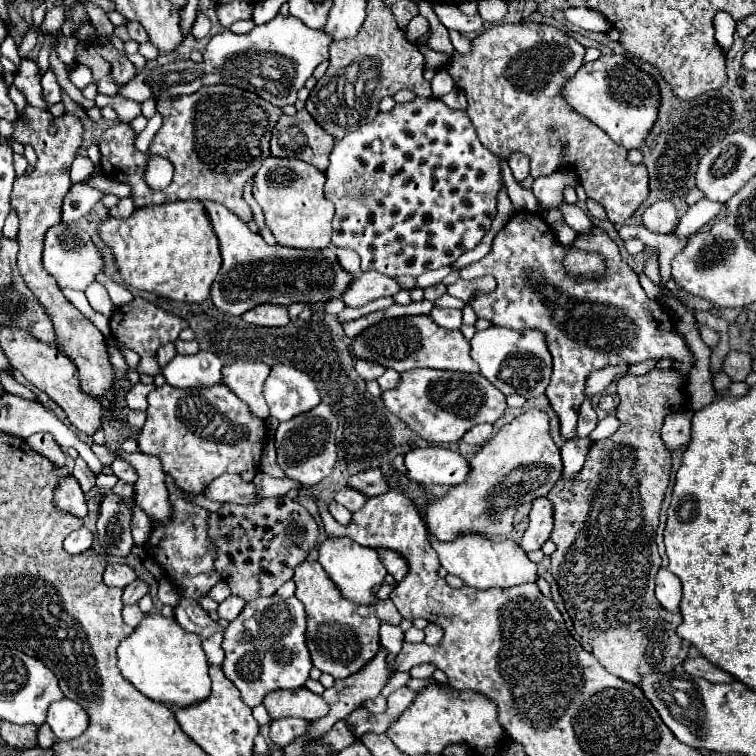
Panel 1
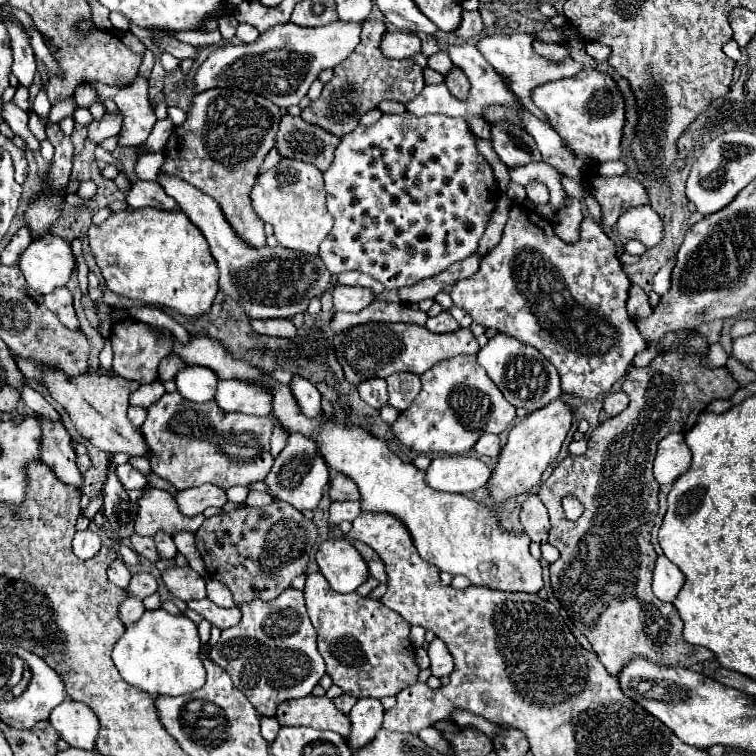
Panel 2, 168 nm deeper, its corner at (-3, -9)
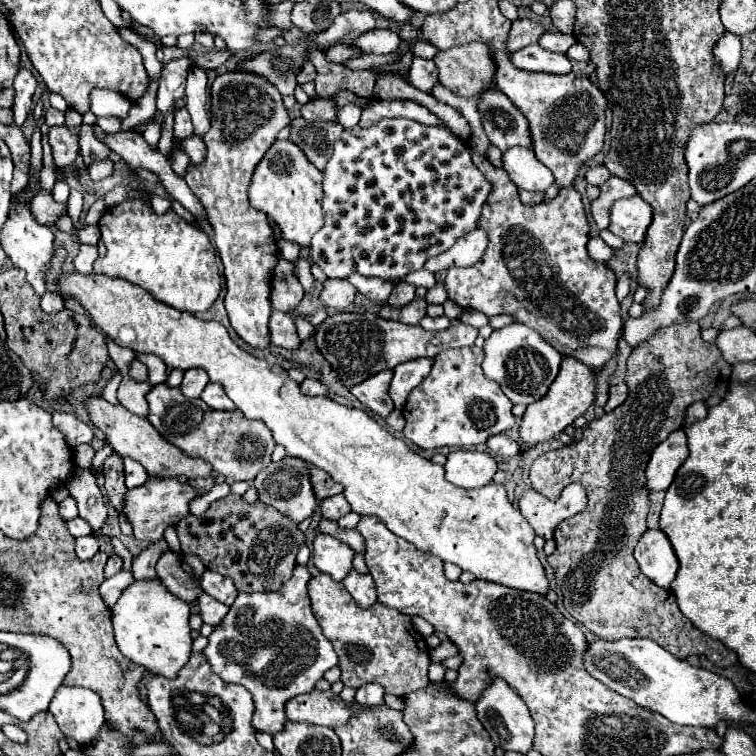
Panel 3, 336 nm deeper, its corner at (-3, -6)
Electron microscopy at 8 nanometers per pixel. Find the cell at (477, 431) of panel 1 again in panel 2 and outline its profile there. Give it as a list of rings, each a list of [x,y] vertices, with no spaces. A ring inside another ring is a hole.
[[[483,435],[477,445],[475,445],[475,451],[479,455],[487,455],[487,457],[493,457],[497,459],[501,455],[501,441],[497,435]]]

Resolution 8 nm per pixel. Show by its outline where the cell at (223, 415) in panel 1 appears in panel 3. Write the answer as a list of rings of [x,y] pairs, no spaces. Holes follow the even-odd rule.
[[[157,384],[147,394],[149,416],[147,420],[153,428],[173,446],[183,450],[191,458],[203,458],[213,466],[213,472],[225,476],[227,484],[253,480],[265,466],[271,462],[275,442],[269,434],[269,428],[261,420],[249,420],[241,410],[221,412],[209,408],[203,400],[189,400],[181,394],[179,388],[167,384]],[[193,408],[193,420],[179,420]]]

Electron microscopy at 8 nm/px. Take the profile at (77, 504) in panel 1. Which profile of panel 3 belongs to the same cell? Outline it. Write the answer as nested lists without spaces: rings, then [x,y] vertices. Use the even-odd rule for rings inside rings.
[[[75,518],[75,520],[69,520],[67,522],[67,530],[73,538],[79,538],[79,536],[89,536],[91,530],[89,530],[89,524],[83,520],[83,518]]]

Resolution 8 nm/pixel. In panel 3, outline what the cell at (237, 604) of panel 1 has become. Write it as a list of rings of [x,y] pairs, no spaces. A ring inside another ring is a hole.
[[[201,594],[199,600],[197,600],[197,604],[199,604],[199,614],[201,614],[203,622],[209,624],[209,626],[213,626],[213,628],[219,626],[221,620],[225,618],[225,614],[229,612],[229,606],[221,604],[219,600],[215,600],[209,594]]]

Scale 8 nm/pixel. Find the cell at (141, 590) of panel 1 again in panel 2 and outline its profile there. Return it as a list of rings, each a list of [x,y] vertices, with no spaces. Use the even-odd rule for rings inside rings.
[[[133,573],[127,591],[139,599],[145,599],[147,595],[153,595],[157,591],[157,579],[151,573]]]

